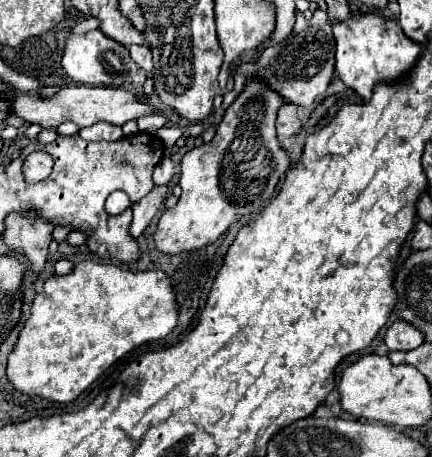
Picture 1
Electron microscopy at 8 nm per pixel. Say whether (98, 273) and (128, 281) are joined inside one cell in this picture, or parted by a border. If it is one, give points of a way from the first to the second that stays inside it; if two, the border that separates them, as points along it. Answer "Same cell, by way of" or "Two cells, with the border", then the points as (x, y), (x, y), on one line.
Same cell, by way of (113, 278)

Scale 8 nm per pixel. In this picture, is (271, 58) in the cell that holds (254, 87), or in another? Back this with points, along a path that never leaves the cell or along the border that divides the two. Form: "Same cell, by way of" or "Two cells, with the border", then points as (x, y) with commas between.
Two cells, with the border (225, 109), (242, 92), (245, 80), (252, 75), (264, 78), (266, 83), (273, 87), (273, 90), (281, 94), (286, 103)

